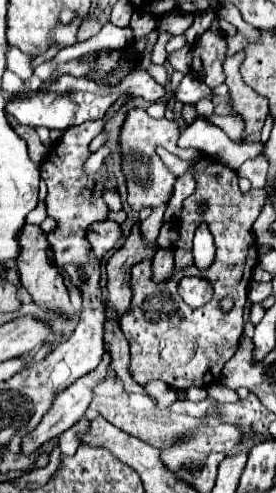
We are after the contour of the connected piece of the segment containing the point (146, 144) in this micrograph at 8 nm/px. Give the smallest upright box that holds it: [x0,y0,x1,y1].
[121,109,201,209]

